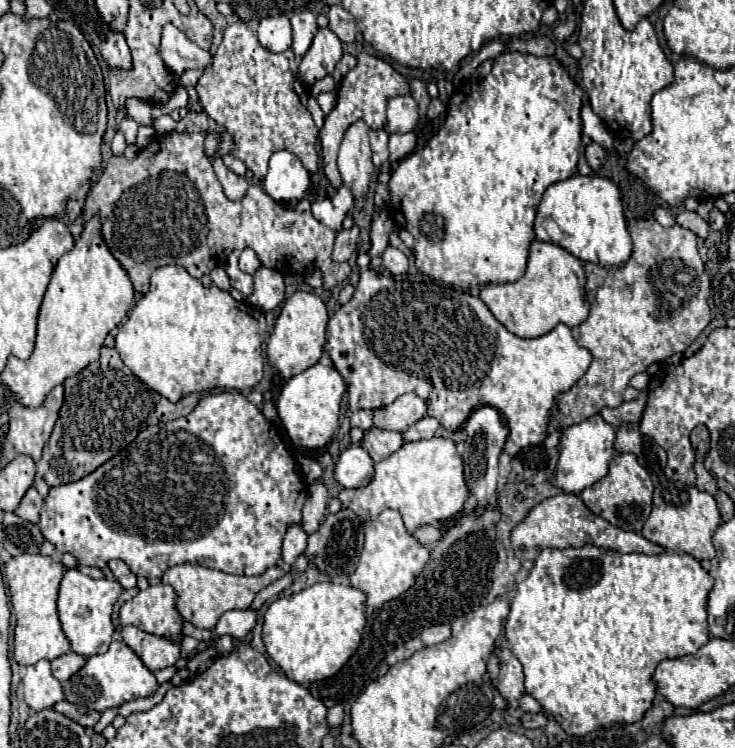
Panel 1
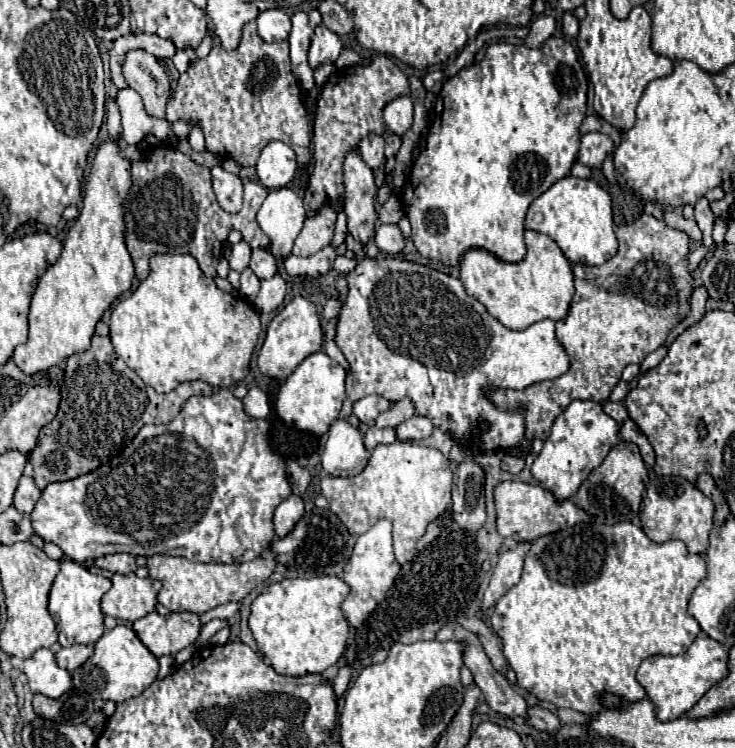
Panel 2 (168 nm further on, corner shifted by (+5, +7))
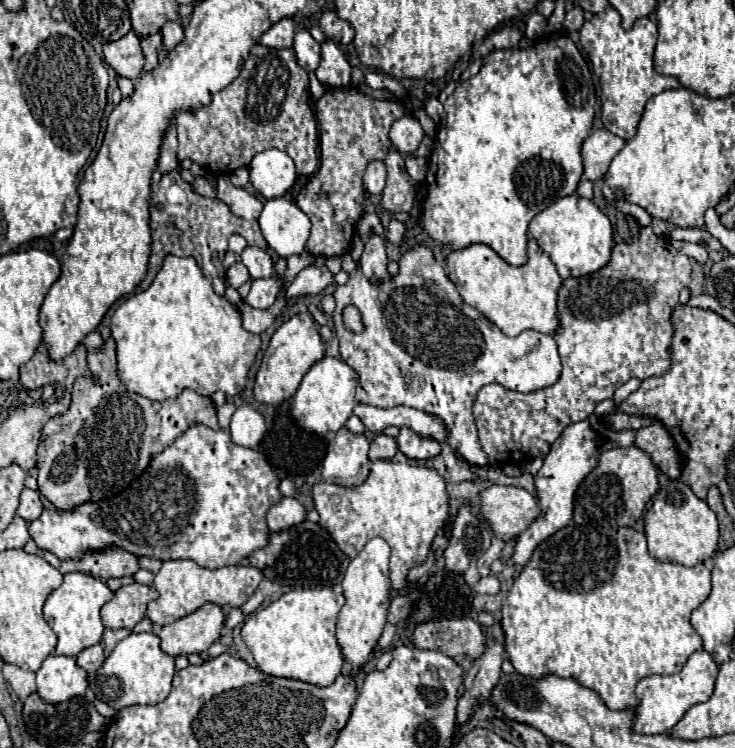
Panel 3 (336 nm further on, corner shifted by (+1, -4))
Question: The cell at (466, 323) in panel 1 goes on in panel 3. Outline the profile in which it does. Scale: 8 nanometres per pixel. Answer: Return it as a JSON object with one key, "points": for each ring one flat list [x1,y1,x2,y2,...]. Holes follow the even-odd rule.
{"points":[[417,246,415,250,403,254,403,258,399,260,399,274,383,282,367,280,363,272,357,268,349,274,349,282,345,286,337,286,333,296,337,302,333,320,341,344,341,358,359,374,355,400,379,408,409,406,425,414,437,416,449,432,449,446,473,466,489,464,489,456,481,448,479,432,471,412,471,406,477,398,477,390,481,390,481,386,485,384,497,382,505,388,513,388,517,392,527,394,553,386,559,380,561,360,553,336,535,330,525,330,515,338,505,336,493,322,489,322,483,314,479,316,475,308,467,306,461,300,455,284,447,278,445,268,433,258,433,252,427,246],[345,306,355,306,361,312,361,320,365,326,363,332,355,334,345,328]]}

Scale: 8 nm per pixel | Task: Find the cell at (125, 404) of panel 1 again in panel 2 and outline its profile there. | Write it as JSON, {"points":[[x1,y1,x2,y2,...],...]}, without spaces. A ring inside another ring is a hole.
{"points":[[93,335,87,351,75,353,67,359,59,413,41,429,37,447,29,455,29,461,35,467,33,479,37,487,45,489,49,483,69,481,95,471,121,453,143,425,171,423,189,397,207,397,211,393,213,387,205,381,187,381,171,393,159,395,125,365,125,361,115,353,109,337]]}

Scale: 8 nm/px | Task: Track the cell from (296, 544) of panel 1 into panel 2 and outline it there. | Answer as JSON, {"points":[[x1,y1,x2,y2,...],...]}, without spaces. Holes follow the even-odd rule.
{"points":[[291,495,287,499,283,499,277,509,275,509,275,515,273,515,273,525,275,525,275,533,277,537,285,537,293,527,295,523,303,517,303,499,297,497,297,495]]}

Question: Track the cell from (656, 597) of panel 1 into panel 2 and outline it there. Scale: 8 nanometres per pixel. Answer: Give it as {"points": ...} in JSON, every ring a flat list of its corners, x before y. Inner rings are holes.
{"points":[[599,521,579,523,579,525,573,525,573,527,561,529,557,533,543,535,543,537,533,541,533,545,531,545,531,549,525,557,521,581,517,585,513,585,497,601,495,611,491,615,491,627,501,637,503,655,505,655,507,663,513,667,513,671,519,675,517,681,523,689,535,693,539,701,547,701,547,703,555,705,557,709,571,707,575,711,581,711,583,715,591,715,591,713,599,713,603,709,603,705,599,703,599,693,603,693,603,691,611,691,615,695,623,697,627,703,641,701,645,697,645,689,635,679,635,673,637,673,643,659,653,657,653,655,681,655,689,649,689,645,701,633,701,627,693,617,689,617,687,603,689,603,695,587,705,579,705,575,707,575,705,561,699,555,691,555,683,541,667,541,667,543,661,543,661,545,653,543,643,533,643,529,633,525,633,523,615,523,615,525,607,525,607,523,599,523]]}

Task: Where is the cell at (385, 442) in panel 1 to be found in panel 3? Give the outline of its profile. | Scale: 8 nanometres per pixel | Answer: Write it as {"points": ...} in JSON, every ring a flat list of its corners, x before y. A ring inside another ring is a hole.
{"points":[[377,434,369,448,369,460,389,460,397,452,397,442,391,436]]}

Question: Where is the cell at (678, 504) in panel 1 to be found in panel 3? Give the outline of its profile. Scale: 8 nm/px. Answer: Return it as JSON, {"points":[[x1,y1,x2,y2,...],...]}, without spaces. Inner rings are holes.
{"points":[[681,484,681,498,653,498,653,504,645,514,645,536,653,558,661,562,695,566,715,554,719,528,715,512,707,506,707,502]]}

